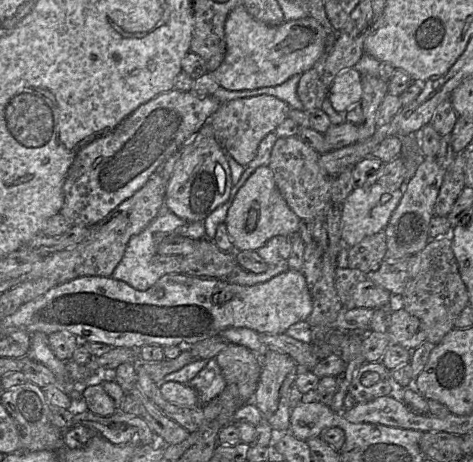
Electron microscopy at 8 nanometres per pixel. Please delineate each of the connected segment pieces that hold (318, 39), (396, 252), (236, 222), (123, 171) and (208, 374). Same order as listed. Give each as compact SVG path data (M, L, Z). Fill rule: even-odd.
M236 7L231 10L224 24L226 52L220 66L208 72L220 85L231 90L252 90L263 87L277 86L294 75L301 75L311 69L327 50L327 32L324 27L314 18L284 21L283 23L270 26L253 18L244 7Z
M425 157L415 175L408 182L403 196L392 213L384 229L387 241L387 258L402 259L421 252L431 240L429 224L434 215L434 206L439 195L446 170L437 162L436 157Z
M260 166L238 190L227 212L225 224L235 251L256 251L274 236L292 237L298 234L301 219L280 193L270 166Z
M176 89L162 93L140 105L115 129L90 142L77 153L63 185L64 200L59 213L71 226L92 227L96 225L123 201L142 188L150 176L172 154L188 143L203 124L209 122L210 116L216 112L220 105L221 102L213 96L199 97L190 91L179 91Z
M209 359L207 365L187 385L196 391L199 405L209 403L227 386L215 359Z

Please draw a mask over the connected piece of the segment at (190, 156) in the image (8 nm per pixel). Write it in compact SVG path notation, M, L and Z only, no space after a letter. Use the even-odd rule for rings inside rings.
M214 137L209 138L203 140L194 150L179 156L166 186L164 204L176 216L186 221L204 221L227 201L233 186L225 151Z

